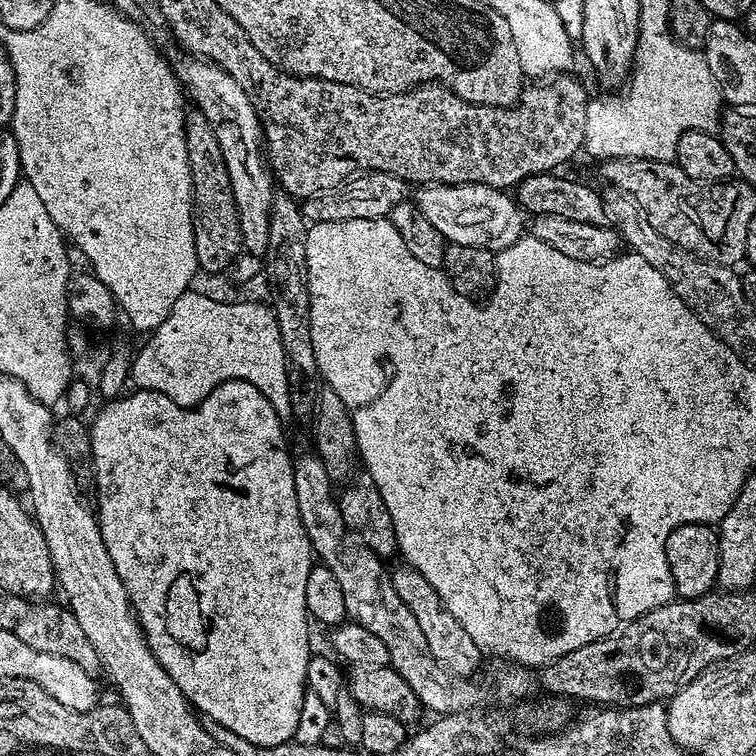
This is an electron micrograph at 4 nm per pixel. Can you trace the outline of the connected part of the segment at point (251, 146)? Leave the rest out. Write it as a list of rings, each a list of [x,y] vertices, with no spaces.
[[[180,54],[170,67],[183,91],[190,97],[195,107],[210,122],[214,134],[218,138],[218,146],[222,146],[224,163],[228,165],[228,182],[232,186],[234,202],[238,210],[240,223],[240,242],[245,253],[263,257],[267,250],[268,231],[274,178],[266,167],[266,156],[262,151],[262,129],[260,117],[256,115],[256,107],[252,99],[242,90],[242,86],[230,74],[203,58],[191,54]]]

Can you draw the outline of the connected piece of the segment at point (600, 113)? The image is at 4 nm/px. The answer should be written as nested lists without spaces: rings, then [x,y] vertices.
[[[672,48],[672,60],[664,64],[664,88],[626,88],[619,94],[608,94],[605,100],[588,101],[588,138],[583,151],[597,156],[597,161],[606,160],[667,160],[675,161],[678,138],[686,130],[704,129],[716,132],[722,119],[722,97],[710,66],[704,60],[703,51],[695,48]]]

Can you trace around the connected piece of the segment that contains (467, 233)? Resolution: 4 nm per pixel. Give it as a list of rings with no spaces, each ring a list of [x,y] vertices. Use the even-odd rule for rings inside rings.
[[[430,184],[419,189],[414,196],[414,203],[422,215],[440,234],[448,244],[462,246],[478,246],[487,252],[504,252],[511,244],[521,243],[526,232],[526,213],[507,191],[491,188],[485,184]]]

